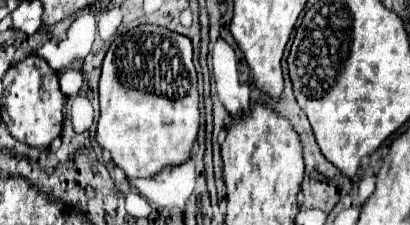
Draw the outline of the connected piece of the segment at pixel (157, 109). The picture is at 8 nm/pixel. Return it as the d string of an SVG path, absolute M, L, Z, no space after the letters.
M140 25L124 35L118 35L102 63L100 75L100 119L96 141L110 151L112 161L126 171L128 179L156 177L164 167L182 165L192 155L192 147L200 127L196 69L192 63L192 41L180 33L156 25Z

